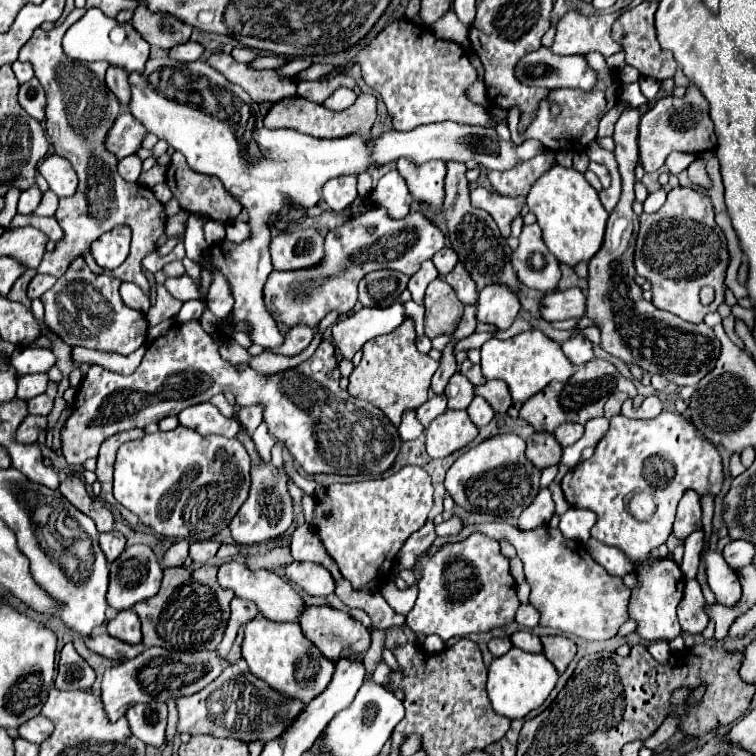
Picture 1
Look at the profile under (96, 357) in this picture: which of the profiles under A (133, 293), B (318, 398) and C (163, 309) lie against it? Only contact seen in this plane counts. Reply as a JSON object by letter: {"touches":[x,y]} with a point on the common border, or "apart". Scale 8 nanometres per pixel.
{"A":"apart","B":{"touches":[120,373]},"C":"apart"}

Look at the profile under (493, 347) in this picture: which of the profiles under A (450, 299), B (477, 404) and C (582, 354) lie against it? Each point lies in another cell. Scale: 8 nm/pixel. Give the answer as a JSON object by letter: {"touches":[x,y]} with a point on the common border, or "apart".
{"A":"apart","B":"apart","C":{"touches":[565,354]}}

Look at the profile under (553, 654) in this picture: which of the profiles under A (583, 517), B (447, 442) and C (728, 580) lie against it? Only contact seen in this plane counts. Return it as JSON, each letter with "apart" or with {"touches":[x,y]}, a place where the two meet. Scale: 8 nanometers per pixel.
{"A":"apart","B":"apart","C":"apart"}

